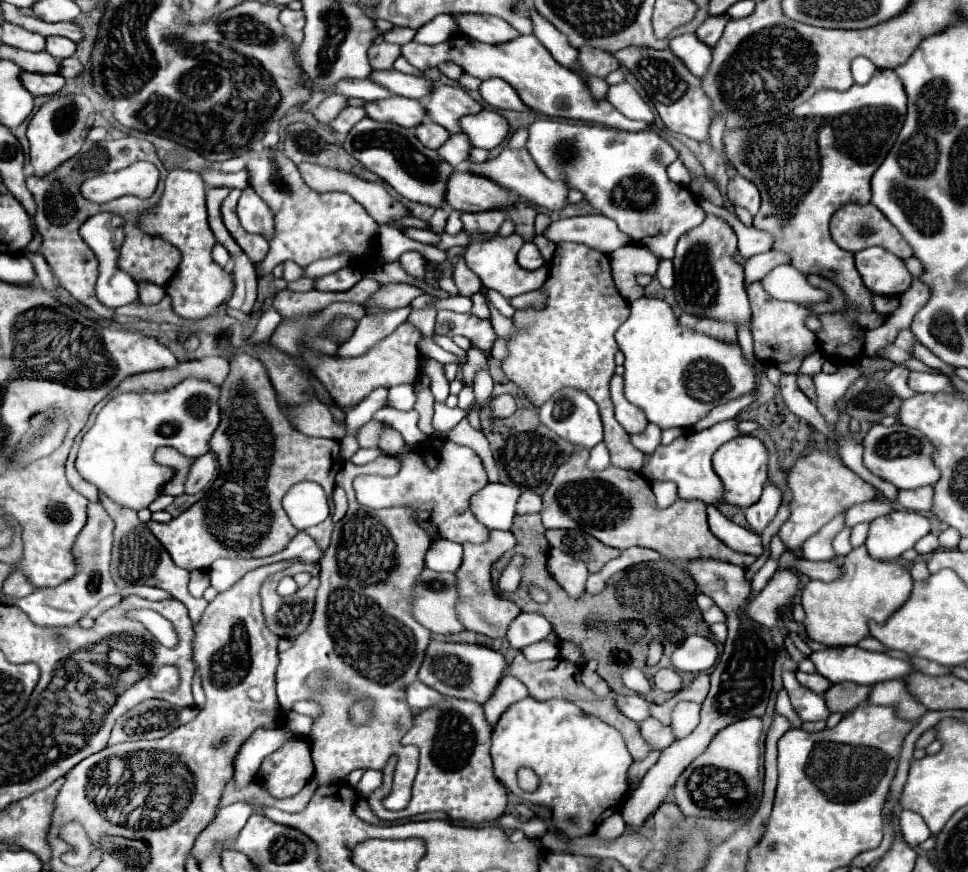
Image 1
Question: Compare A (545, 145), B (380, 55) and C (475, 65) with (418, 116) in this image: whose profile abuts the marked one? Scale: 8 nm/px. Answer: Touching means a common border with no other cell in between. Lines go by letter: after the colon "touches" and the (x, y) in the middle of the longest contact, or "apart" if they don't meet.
A: apart
B: apart
C: apart

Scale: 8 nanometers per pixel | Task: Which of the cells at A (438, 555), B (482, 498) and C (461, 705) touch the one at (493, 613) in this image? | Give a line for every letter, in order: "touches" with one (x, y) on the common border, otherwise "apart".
A: touches (461, 559)
B: touches (499, 529)
C: apart

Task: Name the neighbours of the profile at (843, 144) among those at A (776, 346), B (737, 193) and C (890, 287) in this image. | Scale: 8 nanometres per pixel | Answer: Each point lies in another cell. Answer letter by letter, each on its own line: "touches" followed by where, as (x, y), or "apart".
A: touches (815, 340)
B: touches (756, 187)
C: touches (860, 276)

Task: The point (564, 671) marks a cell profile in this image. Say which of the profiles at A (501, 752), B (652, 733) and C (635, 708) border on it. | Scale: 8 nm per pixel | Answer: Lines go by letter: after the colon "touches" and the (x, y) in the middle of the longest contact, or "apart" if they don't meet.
A: touches (589, 714)
B: touches (642, 736)
C: touches (621, 713)

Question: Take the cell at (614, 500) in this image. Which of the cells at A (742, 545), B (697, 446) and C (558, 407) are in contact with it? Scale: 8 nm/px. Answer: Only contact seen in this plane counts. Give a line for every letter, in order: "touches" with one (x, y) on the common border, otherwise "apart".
A: touches (722, 540)
B: touches (694, 498)
C: touches (582, 447)

